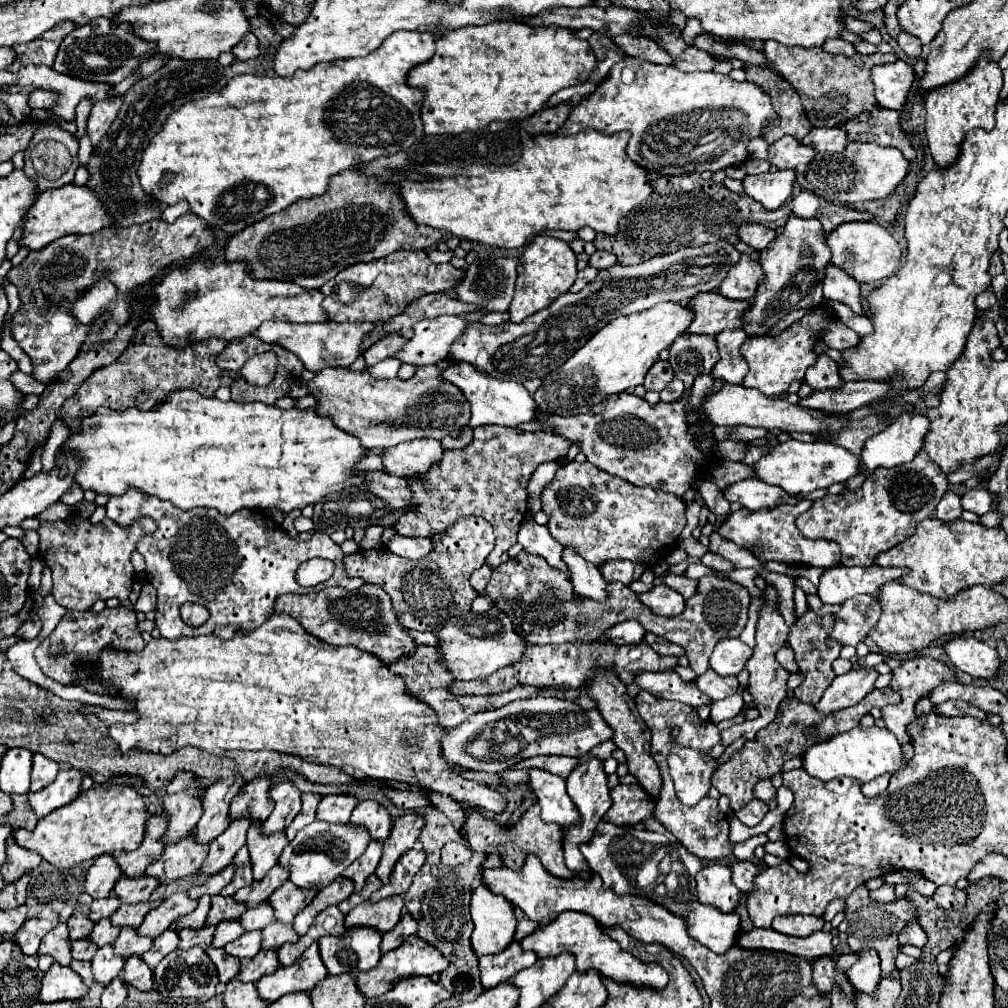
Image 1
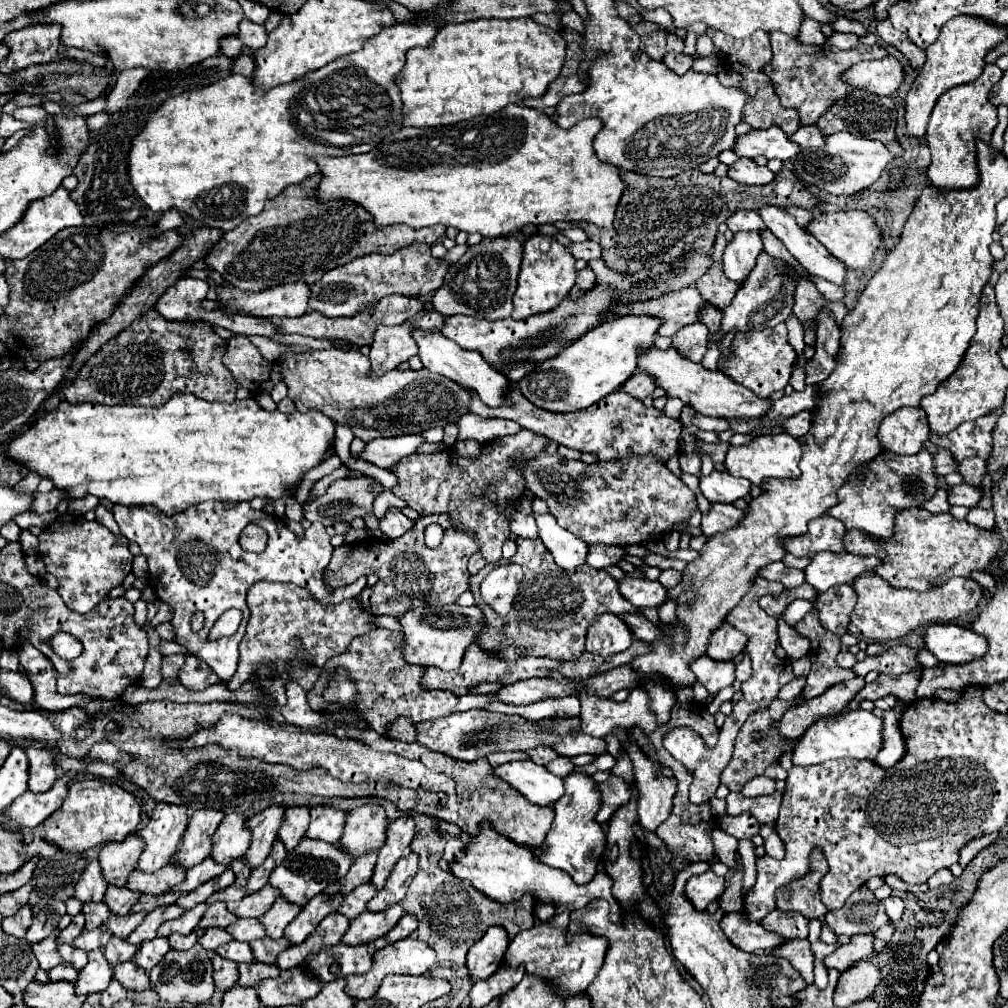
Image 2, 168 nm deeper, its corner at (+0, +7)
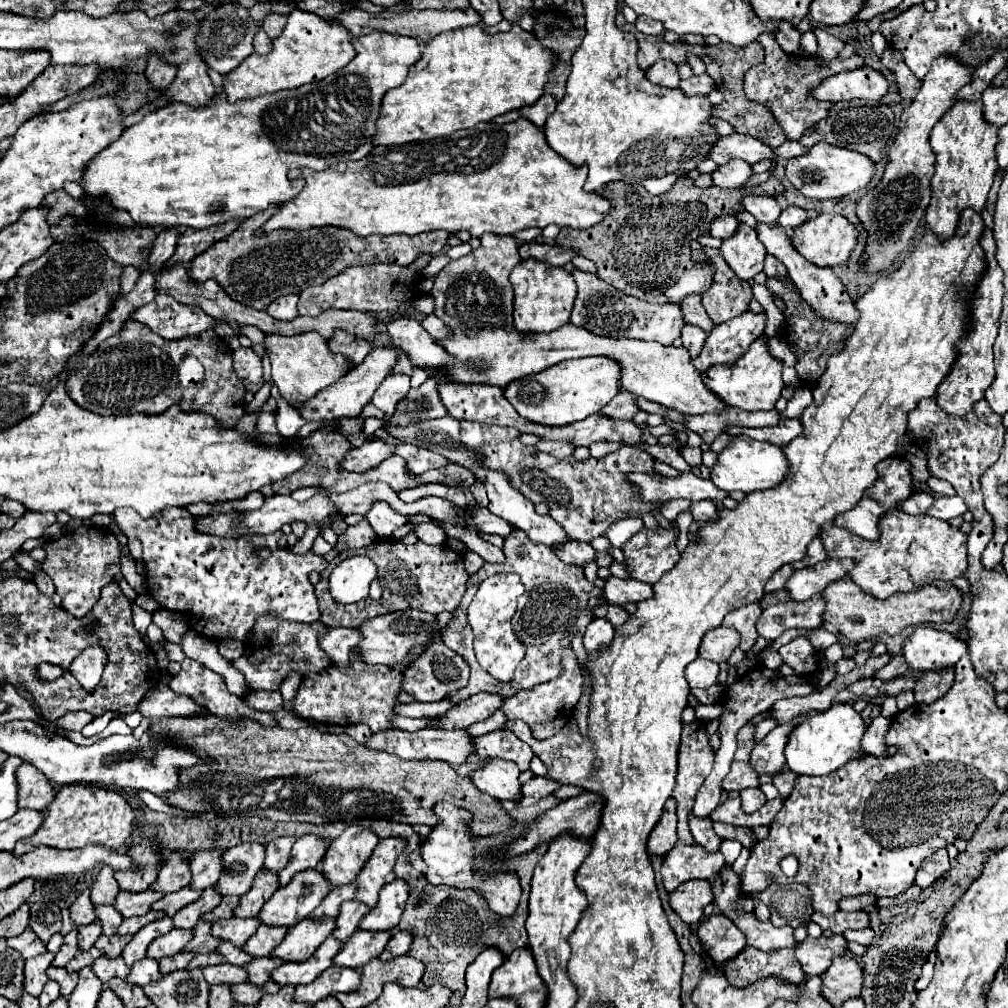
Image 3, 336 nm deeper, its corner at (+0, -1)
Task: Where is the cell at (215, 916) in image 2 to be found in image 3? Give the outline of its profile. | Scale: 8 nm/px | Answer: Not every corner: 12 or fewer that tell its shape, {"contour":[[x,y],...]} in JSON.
{"contour":[[199,920],[185,952],[215,952],[221,940],[211,938],[211,924]]}

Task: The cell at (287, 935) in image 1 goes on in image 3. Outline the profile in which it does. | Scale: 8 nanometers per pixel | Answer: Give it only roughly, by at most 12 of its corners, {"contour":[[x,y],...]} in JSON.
{"contour":[[253,958],[245,966],[251,984],[263,986],[279,958]]}

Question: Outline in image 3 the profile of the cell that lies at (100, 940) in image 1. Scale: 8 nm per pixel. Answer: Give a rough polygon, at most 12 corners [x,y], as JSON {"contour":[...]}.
{"contour":[[79,952],[69,964],[67,972],[79,972],[93,964],[91,952]]}

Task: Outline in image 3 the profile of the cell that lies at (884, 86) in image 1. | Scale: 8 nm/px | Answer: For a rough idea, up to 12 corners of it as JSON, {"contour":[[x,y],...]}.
{"contour":[[869,66],[825,78],[811,96],[831,104],[881,100],[887,80]]}

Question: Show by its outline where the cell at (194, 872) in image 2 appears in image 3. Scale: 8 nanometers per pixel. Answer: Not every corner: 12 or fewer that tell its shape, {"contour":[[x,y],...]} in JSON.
{"contour":[[187,886],[163,896],[151,910],[175,916],[183,906],[195,902],[201,892]]}

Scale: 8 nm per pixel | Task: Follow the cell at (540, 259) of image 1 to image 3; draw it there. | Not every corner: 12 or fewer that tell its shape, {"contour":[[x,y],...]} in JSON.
{"contour":[[523,260],[509,280],[519,332],[569,322],[577,288],[567,270]]}

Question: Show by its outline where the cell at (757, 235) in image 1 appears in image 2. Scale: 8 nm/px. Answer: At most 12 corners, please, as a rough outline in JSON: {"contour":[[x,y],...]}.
{"contour":[[737,210],[727,228],[737,232],[765,230],[757,212]]}

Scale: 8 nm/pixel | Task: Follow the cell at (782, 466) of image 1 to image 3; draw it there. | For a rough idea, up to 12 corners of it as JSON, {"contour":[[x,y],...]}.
{"contour":[[735,436],[711,482],[725,492],[777,486],[789,470],[779,446]]}

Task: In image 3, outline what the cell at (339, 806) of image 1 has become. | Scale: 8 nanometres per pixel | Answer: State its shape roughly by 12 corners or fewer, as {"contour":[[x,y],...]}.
{"contour":[[313,834],[297,838],[289,864],[277,874],[287,886],[297,872],[317,868],[327,842]]}

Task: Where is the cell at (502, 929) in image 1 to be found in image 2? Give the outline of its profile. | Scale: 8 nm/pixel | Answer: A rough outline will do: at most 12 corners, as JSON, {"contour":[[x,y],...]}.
{"contour":[[491,926],[467,954],[473,982],[489,978],[503,962],[509,936]]}

